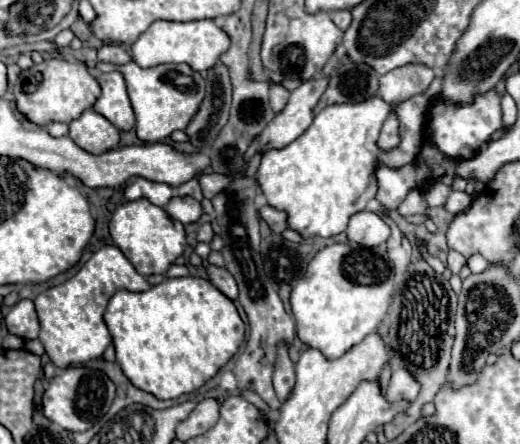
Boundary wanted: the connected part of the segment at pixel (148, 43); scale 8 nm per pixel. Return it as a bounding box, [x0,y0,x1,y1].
[132,20,228,72]

